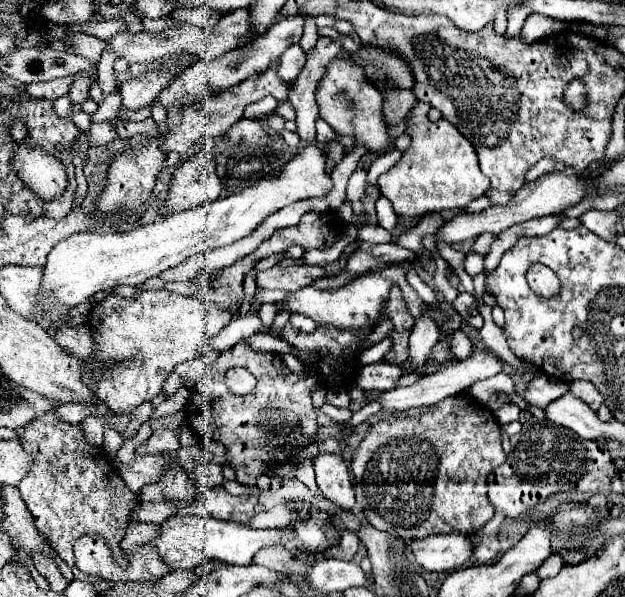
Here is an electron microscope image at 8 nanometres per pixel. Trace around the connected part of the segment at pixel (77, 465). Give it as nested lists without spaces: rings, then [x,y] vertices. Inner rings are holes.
[[[41,415],[27,423],[19,441],[37,455],[33,471],[17,485],[21,497],[33,513],[37,529],[53,539],[57,555],[73,569],[75,579],[99,581],[97,575],[85,575],[75,567],[73,545],[83,535],[101,535],[119,565],[125,567],[127,559],[125,553],[121,553],[119,541],[125,537],[129,513],[137,505],[137,497],[117,477],[106,454],[99,454],[95,447],[85,443],[81,425],[57,421],[53,415]]]

